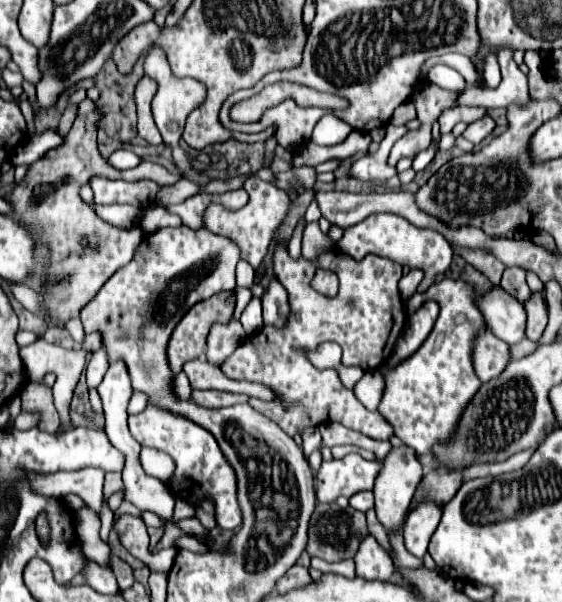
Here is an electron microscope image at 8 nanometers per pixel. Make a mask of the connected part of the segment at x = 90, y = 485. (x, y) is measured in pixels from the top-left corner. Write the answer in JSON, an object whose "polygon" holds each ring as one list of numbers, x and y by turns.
{"polygon":[[87,467,71,473,49,473,45,477,33,477,33,489,47,497,65,497,69,493,79,495,91,509,99,511,103,501,103,477,105,471]]}

